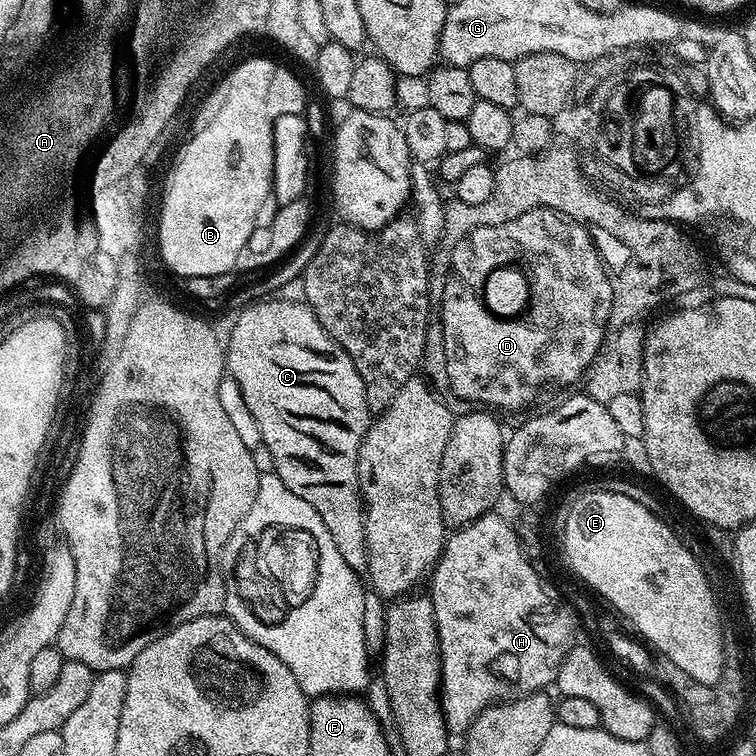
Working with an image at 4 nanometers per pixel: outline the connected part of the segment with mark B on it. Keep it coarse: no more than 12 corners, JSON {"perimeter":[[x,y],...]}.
{"perimeter":[[264,56],[205,95],[163,211],[173,277],[233,271],[273,199]]}

